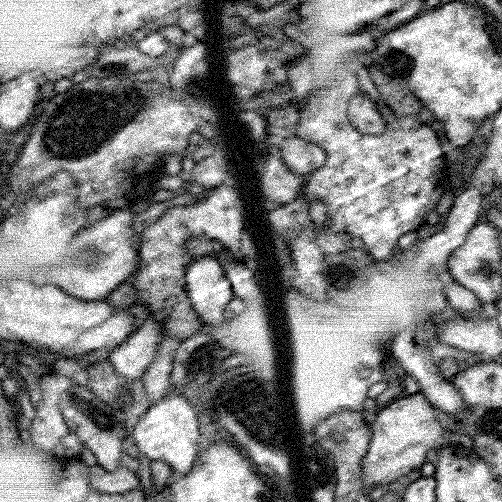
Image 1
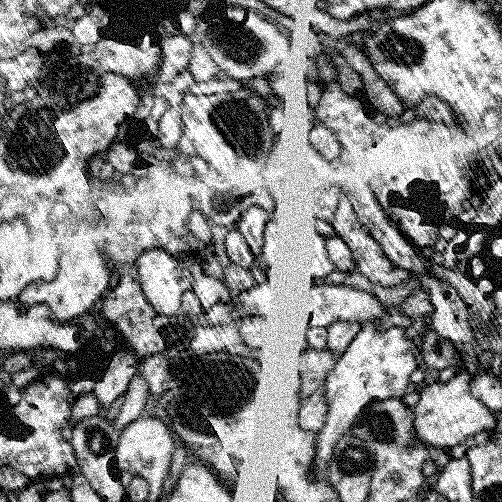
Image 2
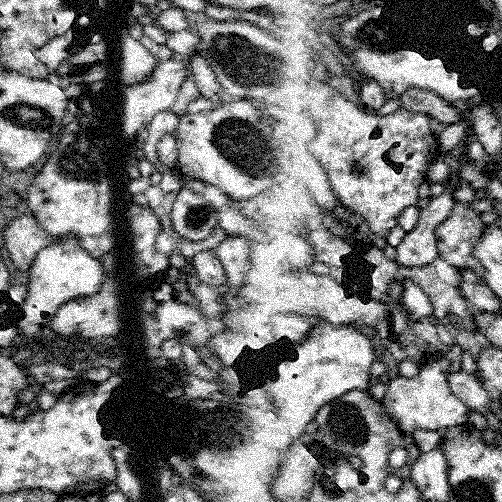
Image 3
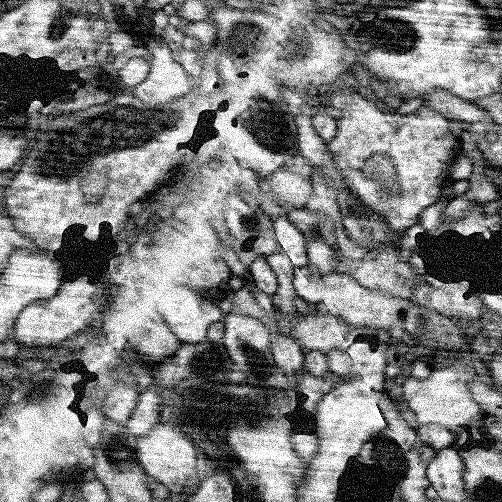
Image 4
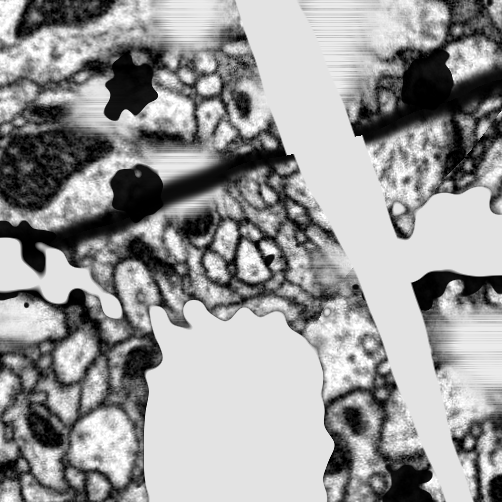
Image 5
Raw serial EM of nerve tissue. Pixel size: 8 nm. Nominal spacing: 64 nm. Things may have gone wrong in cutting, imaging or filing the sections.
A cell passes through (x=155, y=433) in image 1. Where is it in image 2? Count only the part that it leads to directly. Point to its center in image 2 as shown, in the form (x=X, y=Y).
(x=144, y=448)

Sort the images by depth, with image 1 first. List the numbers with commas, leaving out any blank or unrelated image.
1, 5, 2, 3, 4

